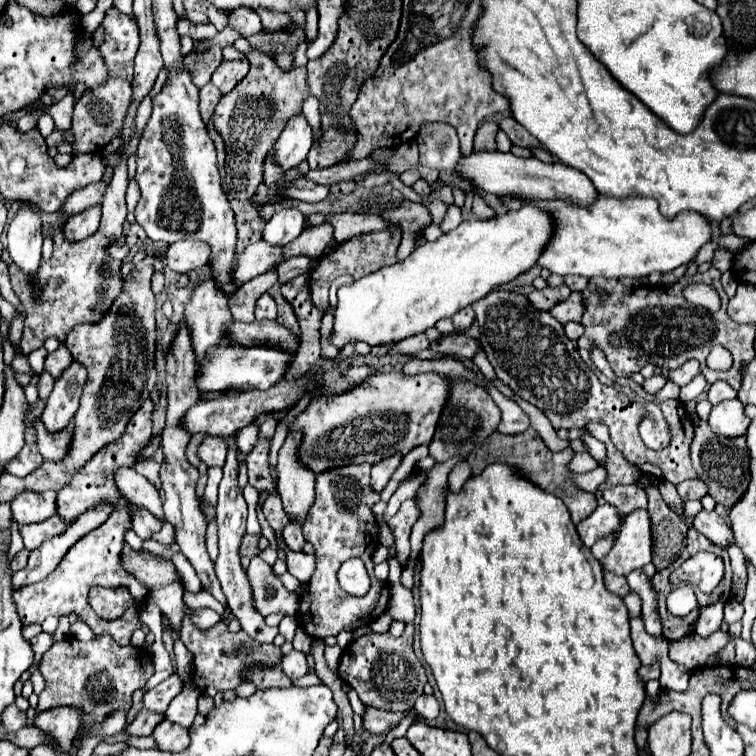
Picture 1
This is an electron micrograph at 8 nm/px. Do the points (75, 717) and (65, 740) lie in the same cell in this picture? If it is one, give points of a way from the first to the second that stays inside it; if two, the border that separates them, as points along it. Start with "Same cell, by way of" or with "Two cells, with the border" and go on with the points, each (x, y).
Same cell, by way of (65, 726)

